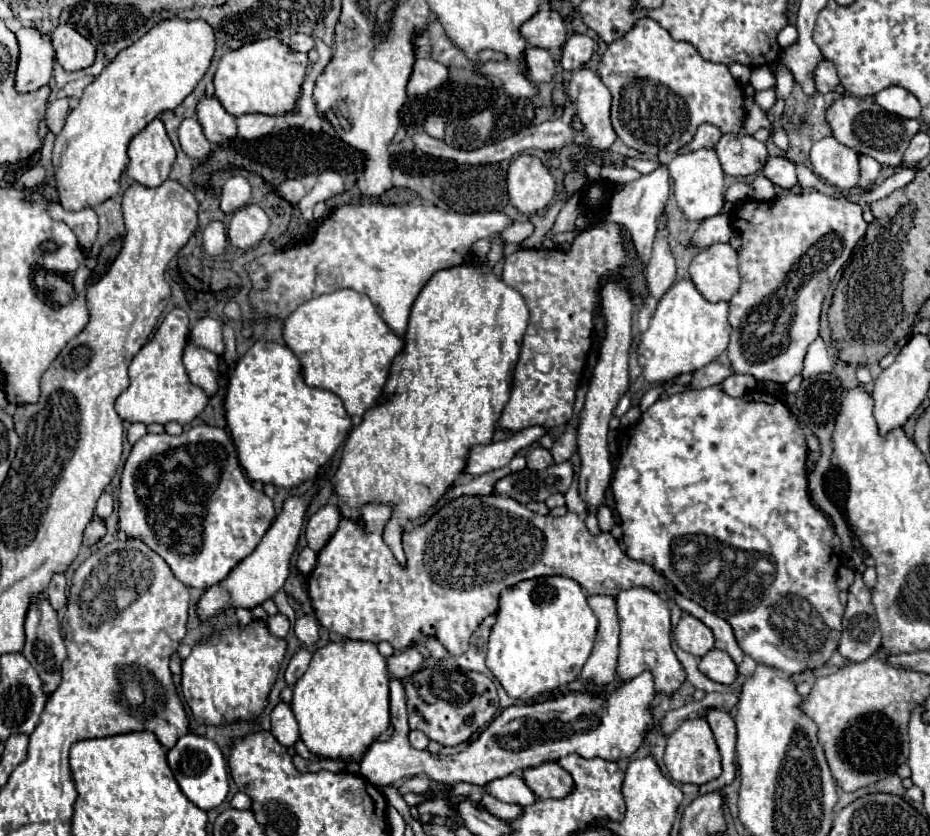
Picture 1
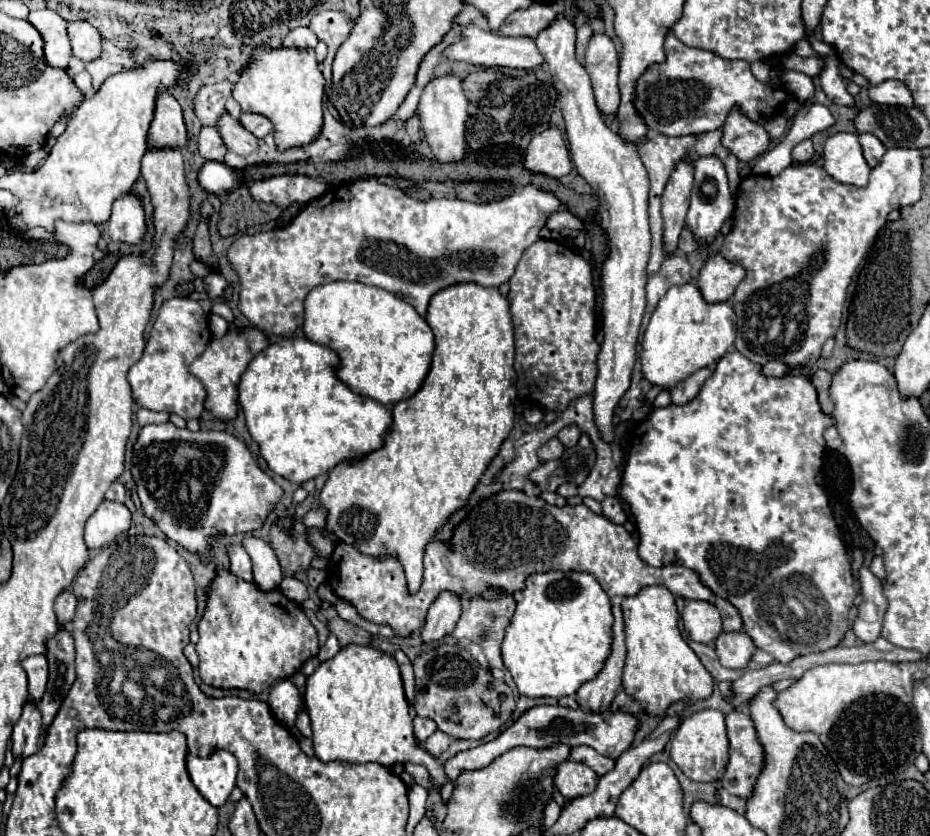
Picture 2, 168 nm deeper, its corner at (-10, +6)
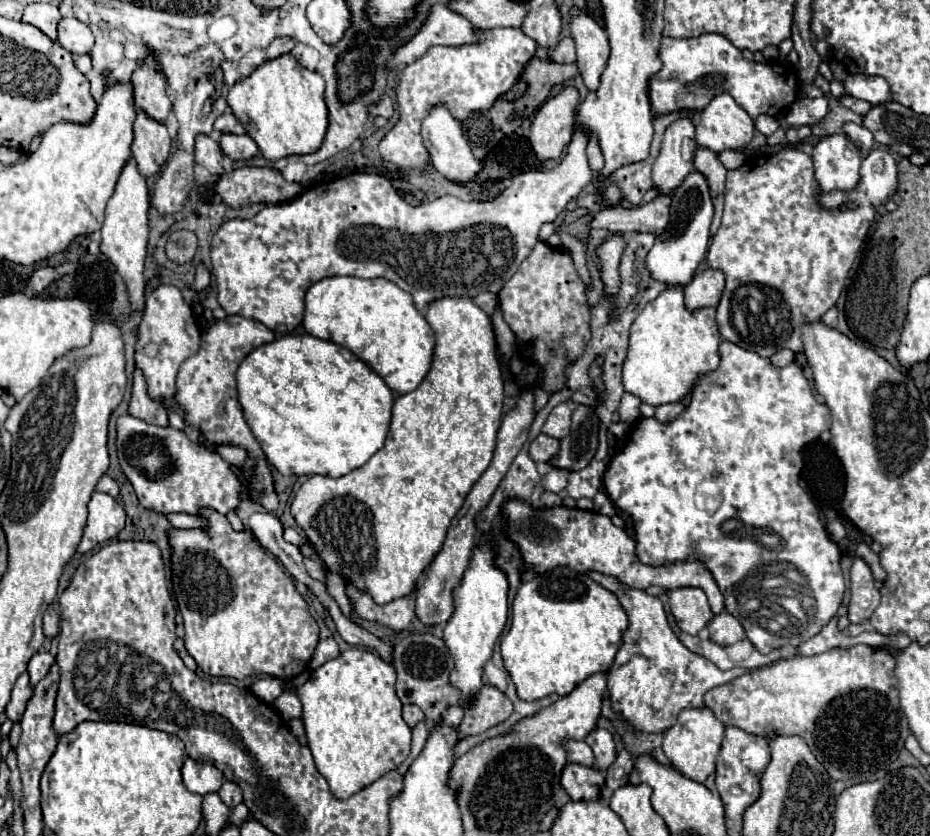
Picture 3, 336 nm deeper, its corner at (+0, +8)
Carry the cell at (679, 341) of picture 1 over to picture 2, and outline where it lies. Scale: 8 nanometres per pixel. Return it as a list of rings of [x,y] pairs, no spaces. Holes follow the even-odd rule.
[[[695,284],[673,286],[657,304],[641,342],[641,372],[653,386],[669,390],[695,370],[713,366],[735,342],[735,312],[729,302],[707,304]]]

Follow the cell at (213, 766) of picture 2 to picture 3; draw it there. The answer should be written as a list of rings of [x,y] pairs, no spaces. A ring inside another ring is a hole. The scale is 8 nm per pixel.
[[[187,758],[181,772],[183,772],[183,782],[187,790],[193,794],[205,796],[211,792],[219,792],[223,784],[223,772],[217,770],[213,764],[205,764],[205,762]]]

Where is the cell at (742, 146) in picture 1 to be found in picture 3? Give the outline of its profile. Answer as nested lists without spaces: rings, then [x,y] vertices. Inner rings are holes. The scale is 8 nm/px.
[[[715,96],[701,112],[697,144],[713,152],[741,150],[753,140],[753,118],[729,96]]]

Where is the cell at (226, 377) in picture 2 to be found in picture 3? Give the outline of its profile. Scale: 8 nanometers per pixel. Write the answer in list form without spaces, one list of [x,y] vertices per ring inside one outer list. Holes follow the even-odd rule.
[[[227,316],[223,320],[217,320],[203,336],[201,336],[201,348],[195,356],[187,358],[177,374],[177,394],[175,400],[185,410],[185,422],[195,426],[203,432],[207,442],[211,444],[235,444],[245,450],[249,450],[249,460],[243,468],[245,476],[251,482],[251,490],[255,494],[255,502],[263,504],[271,514],[277,512],[279,500],[273,492],[273,478],[267,468],[267,460],[253,438],[247,422],[243,420],[243,410],[237,400],[237,384],[235,384],[235,372],[241,360],[253,350],[267,342],[271,342],[275,334],[265,328],[257,320],[249,320],[243,316]],[[249,466],[255,466],[255,472],[249,472]]]

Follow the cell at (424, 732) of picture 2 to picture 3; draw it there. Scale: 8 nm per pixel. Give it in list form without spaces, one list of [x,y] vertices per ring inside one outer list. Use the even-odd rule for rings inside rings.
[[[403,706],[403,720],[409,724],[409,728],[415,728],[419,722],[423,722],[423,712],[417,706]]]

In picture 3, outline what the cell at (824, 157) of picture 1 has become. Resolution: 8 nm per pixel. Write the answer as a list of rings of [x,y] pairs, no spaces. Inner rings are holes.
[[[845,134],[821,138],[813,148],[815,178],[823,192],[853,190],[859,182],[859,166],[863,154],[849,142]]]

